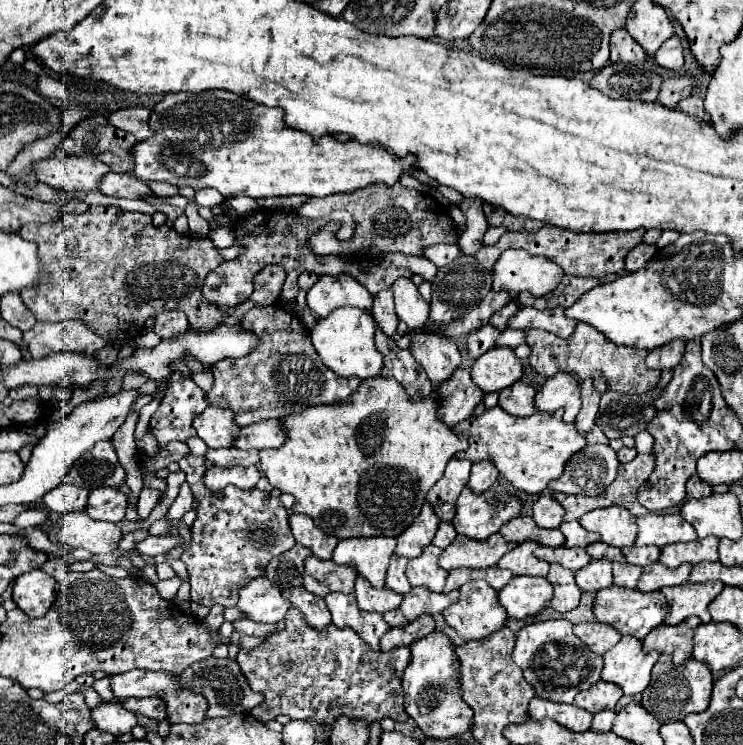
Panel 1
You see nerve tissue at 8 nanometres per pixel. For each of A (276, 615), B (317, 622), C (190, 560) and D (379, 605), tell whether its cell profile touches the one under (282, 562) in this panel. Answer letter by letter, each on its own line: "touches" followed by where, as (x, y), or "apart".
A: touches (272, 583)
B: touches (292, 587)
C: touches (277, 556)
D: apart

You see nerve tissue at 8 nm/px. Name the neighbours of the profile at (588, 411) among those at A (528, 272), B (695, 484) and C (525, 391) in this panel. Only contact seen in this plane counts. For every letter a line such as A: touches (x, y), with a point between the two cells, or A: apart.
A: apart
B: apart
C: apart

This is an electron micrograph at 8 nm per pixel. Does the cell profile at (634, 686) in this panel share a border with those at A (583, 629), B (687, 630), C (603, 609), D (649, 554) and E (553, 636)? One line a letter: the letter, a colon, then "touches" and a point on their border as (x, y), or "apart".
A: touches (612, 646)
B: touches (648, 652)
C: touches (632, 636)
D: apart
E: touches (602, 667)

